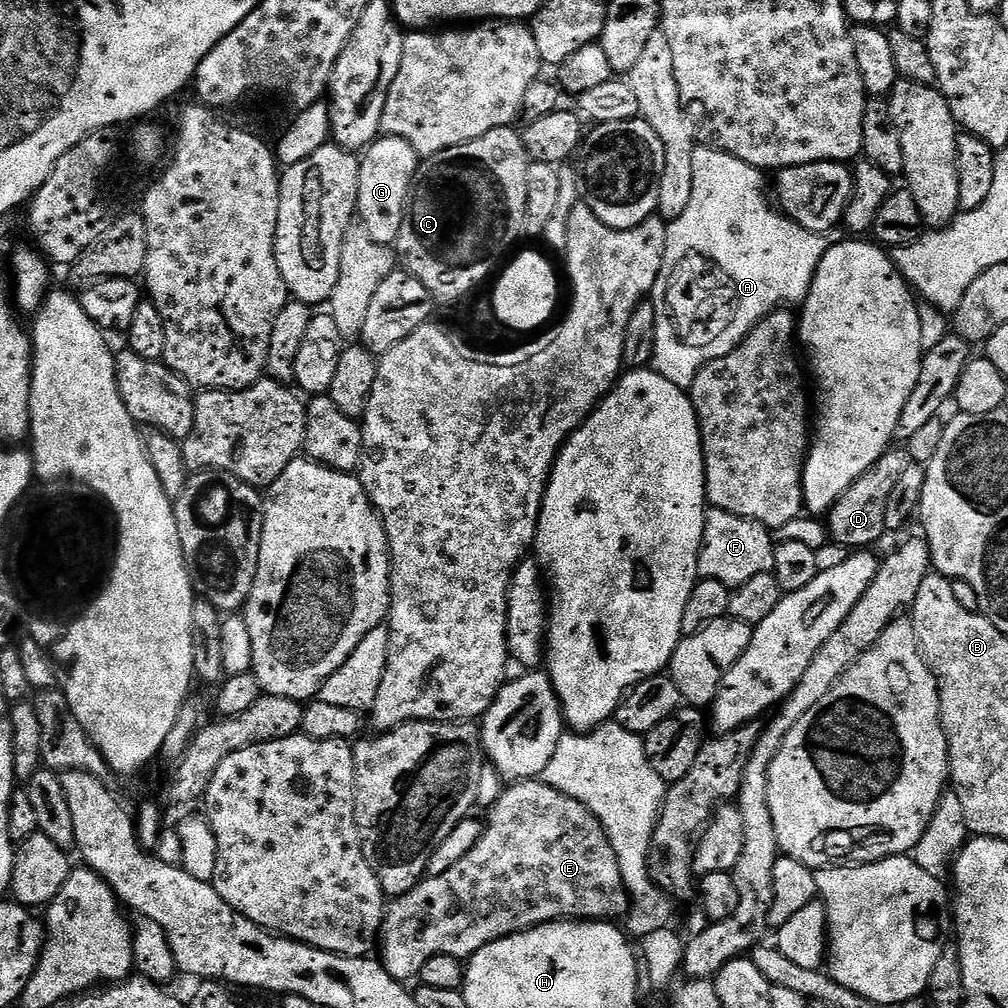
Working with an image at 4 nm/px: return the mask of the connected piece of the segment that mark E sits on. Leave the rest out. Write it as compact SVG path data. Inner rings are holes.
M543 779L518 780L509 783L507 787L508 789L493 802L492 809L488 812L488 824L486 820L486 827L481 831L478 842L466 854L466 858L459 860L455 866L450 866L450 870L446 870L446 874L428 876L421 880L405 896L395 897L385 907L384 924L380 927L378 937L378 959L396 980L408 982L411 976L412 979L419 977L422 966L426 966L426 962L430 962L430 958L434 958L438 954L453 956L464 962L467 961L469 956L472 956L478 950L482 950L482 946L486 946L490 942L506 938L512 932L525 932L528 928L537 928L539 924L548 924L551 920L571 920L575 918L578 920L616 922L619 921L619 916L620 919L627 917L630 911L628 891L624 889L622 870L618 866L614 846L610 846L610 838L606 834L602 822L598 822L598 818L594 818L594 814L590 810L586 810L586 806L582 806L582 802L554 790L554 786L544 783Z

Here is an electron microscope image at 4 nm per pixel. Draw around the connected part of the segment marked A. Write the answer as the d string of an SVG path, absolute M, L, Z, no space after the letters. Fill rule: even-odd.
M697 146L694 150L694 190L690 194L690 202L686 205L682 218L668 224L662 270L650 293L650 302L656 315L652 364L655 371L660 372L662 378L674 382L674 386L685 390L691 389L692 379L696 377L698 370L714 362L714 358L730 354L730 350L734 350L743 342L746 334L750 334L752 327L761 318L769 316L781 306L803 305L814 282L814 274L822 258L828 253L830 240L827 235L806 230L774 207L769 193L768 196L764 193L764 176L765 173L761 169L750 166L734 158L729 152L720 151L719 148ZM680 278L684 278L690 284L714 284L712 296L688 296L690 300L696 300L698 306L704 304L704 318L722 318L722 316L732 318L732 326L728 328L728 332L722 334L712 346L704 350L680 346L674 340L672 328L668 324L668 320L674 320L674 314L670 318L664 318L664 306L662 306L664 288L666 284L676 284Z

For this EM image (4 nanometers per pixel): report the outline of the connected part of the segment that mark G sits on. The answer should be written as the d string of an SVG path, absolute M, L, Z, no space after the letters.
M381 135L363 153L358 178L358 202L356 210L362 227L374 238L374 242L395 245L404 221L404 207L408 191L416 176L418 157L414 146L402 138Z

